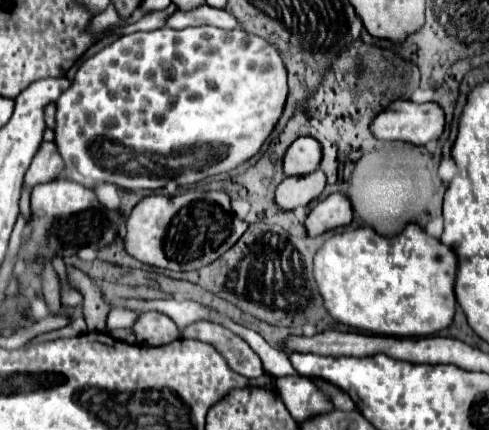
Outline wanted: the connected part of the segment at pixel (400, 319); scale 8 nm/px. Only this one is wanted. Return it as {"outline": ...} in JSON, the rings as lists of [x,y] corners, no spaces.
{"outline":[[[408,224],[396,236],[376,234],[370,226],[346,230],[328,238],[314,254],[314,280],[328,314],[358,330],[382,336],[430,336],[446,328],[454,318],[456,254],[440,240],[426,234],[418,224]]]}

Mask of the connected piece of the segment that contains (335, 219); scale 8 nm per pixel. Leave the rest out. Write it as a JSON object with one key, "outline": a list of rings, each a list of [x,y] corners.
{"outline":[[[334,192],[320,200],[306,218],[306,228],[310,236],[318,236],[326,230],[346,226],[352,220],[352,206],[346,194]]]}

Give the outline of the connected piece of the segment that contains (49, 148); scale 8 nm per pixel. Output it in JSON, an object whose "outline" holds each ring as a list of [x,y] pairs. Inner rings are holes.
{"outline":[[[42,142],[26,176],[24,176],[24,188],[32,190],[38,184],[46,184],[50,180],[56,180],[62,172],[64,164],[60,162],[60,156],[56,154],[54,142]]]}

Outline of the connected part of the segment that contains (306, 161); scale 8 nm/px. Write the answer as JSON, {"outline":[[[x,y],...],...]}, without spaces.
{"outline":[[[298,138],[290,144],[282,158],[284,174],[286,176],[304,176],[318,168],[318,162],[322,158],[320,142],[314,138]]]}

